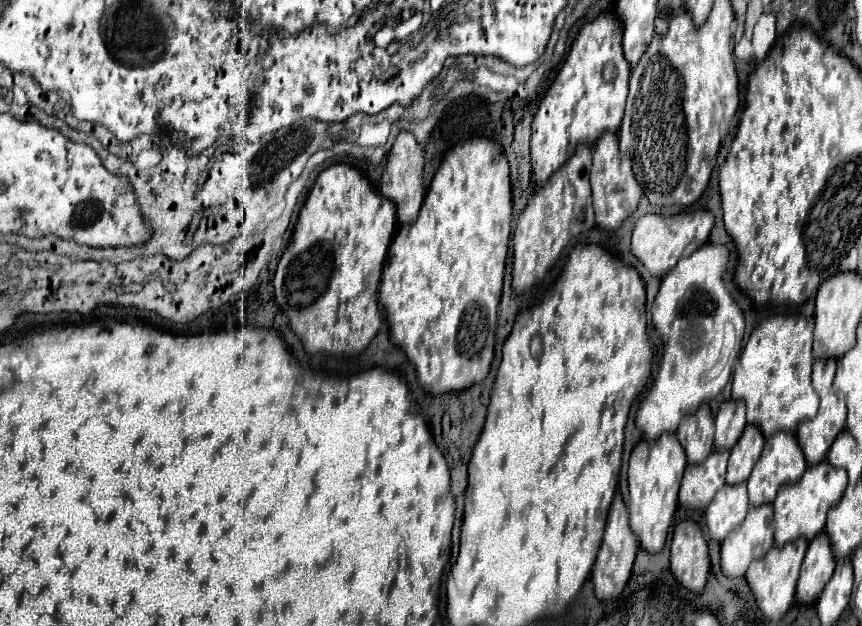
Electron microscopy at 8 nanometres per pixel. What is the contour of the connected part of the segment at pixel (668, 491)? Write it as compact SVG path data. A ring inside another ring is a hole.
M662 435L656 443L640 441L630 455L630 467L628 467L630 527L638 537L640 547L648 553L660 553L664 549L668 529L672 525L674 511L678 505L678 489L684 469L686 469L686 455L676 435Z

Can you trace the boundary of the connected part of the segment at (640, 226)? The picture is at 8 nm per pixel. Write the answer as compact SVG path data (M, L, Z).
M688 211L678 215L658 215L648 213L640 217L634 225L632 233L632 255L644 263L644 267L654 277L666 275L680 257L692 255L692 251L700 249L714 227L714 215L710 211Z

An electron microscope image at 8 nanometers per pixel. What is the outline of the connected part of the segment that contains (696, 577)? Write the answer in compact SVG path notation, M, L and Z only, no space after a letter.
M682 521L674 529L670 545L670 569L676 581L700 595L710 575L710 555L706 539L694 521Z

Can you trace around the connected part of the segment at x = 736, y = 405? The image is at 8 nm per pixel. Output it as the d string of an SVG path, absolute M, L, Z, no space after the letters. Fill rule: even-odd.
M726 401L716 415L716 449L730 451L746 427L746 407L742 401Z

